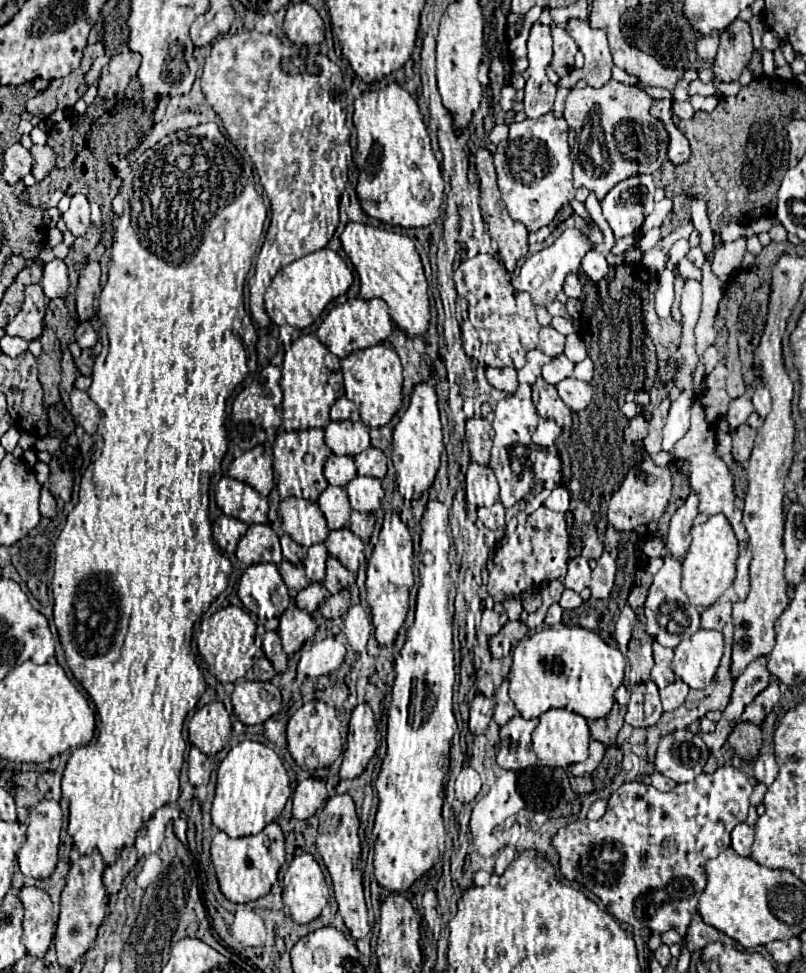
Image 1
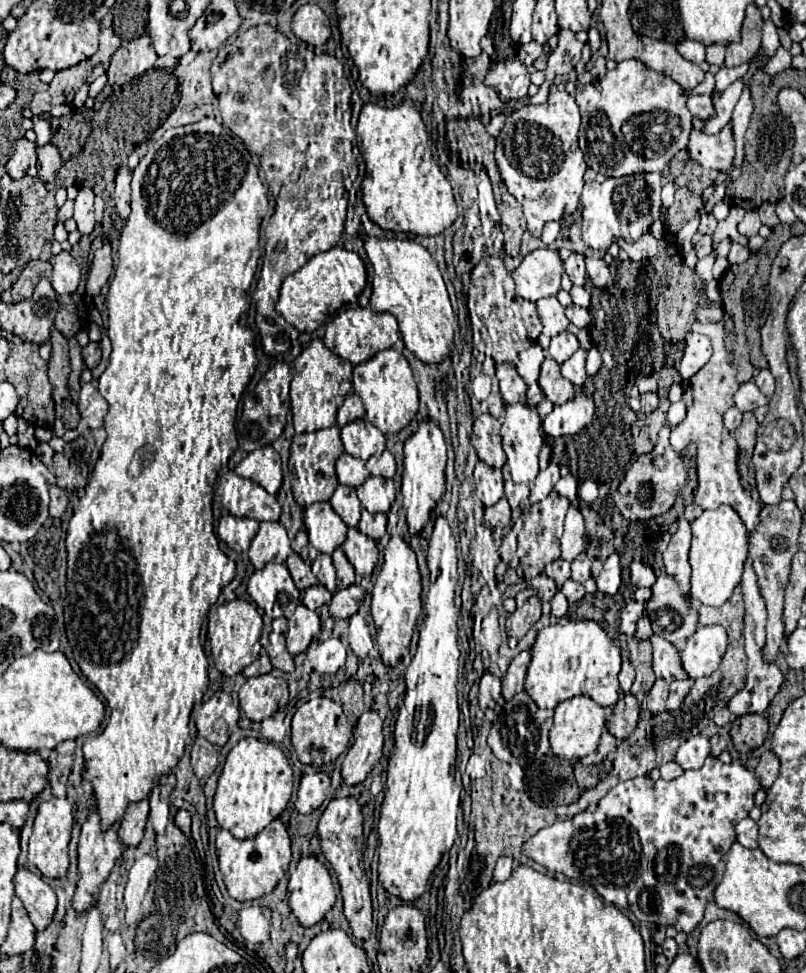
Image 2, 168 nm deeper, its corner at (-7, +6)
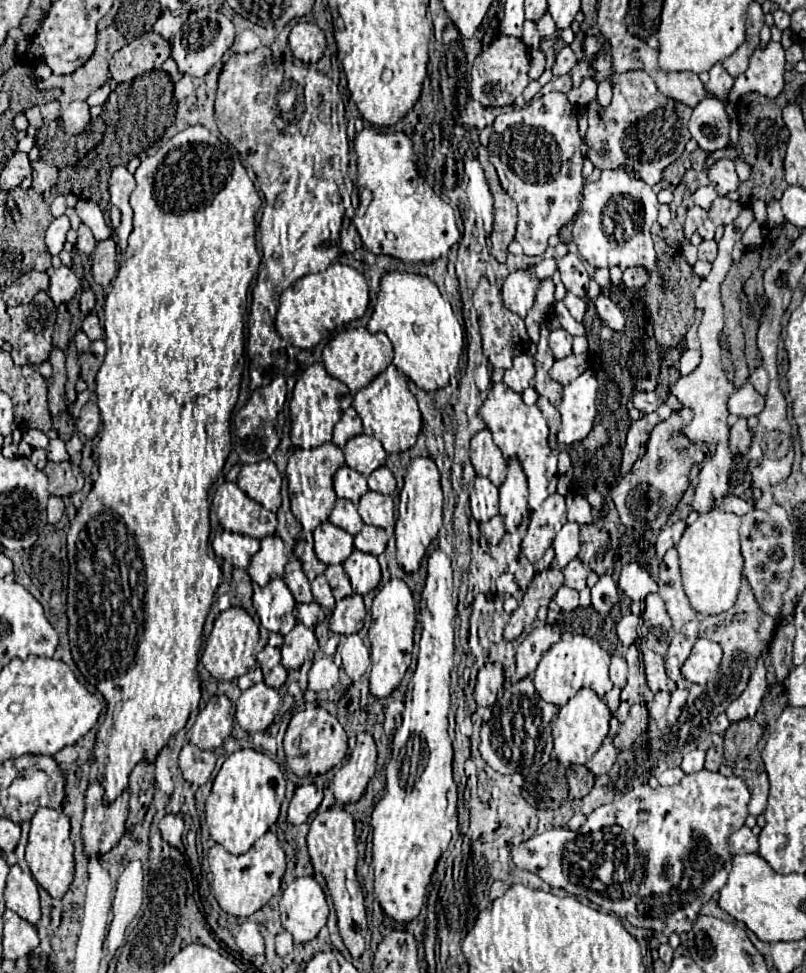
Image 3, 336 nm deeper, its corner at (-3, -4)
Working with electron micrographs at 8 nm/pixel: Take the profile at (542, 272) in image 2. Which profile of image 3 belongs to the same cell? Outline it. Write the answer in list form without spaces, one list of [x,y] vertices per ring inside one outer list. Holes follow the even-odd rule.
[[[517,270],[517,272],[509,274],[501,288],[505,308],[511,310],[513,314],[525,318],[525,314],[535,304],[537,286],[539,286],[539,280],[533,274],[529,274],[527,270]]]

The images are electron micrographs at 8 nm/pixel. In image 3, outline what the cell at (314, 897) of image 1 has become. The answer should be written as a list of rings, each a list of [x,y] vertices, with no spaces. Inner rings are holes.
[[[313,876],[293,880],[279,900],[279,910],[281,926],[291,932],[295,944],[313,940],[329,916],[325,892]]]

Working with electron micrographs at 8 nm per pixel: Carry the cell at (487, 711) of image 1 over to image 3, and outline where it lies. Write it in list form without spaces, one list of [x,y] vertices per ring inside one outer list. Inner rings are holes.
[[[487,662],[477,676],[475,700],[479,706],[493,706],[497,700],[497,692],[503,686],[503,664]]]

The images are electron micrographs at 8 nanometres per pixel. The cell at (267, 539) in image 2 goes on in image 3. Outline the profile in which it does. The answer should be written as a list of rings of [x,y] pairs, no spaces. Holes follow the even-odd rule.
[[[275,534],[261,540],[261,550],[251,558],[247,572],[255,584],[265,586],[269,580],[273,580],[273,576],[283,576],[288,561],[283,540]]]

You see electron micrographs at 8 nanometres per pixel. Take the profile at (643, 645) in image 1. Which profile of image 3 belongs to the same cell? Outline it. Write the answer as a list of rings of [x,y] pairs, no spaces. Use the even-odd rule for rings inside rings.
[[[631,646],[625,654],[625,660],[627,660],[627,666],[629,666],[629,674],[627,674],[627,684],[621,690],[620,705],[616,712],[620,723],[626,720],[629,709],[633,704],[647,705],[654,698],[654,693],[649,690],[649,686],[645,682],[641,652],[635,646]]]

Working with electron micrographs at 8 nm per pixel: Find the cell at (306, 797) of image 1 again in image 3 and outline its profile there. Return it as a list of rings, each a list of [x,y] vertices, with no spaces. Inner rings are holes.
[[[303,784],[295,790],[295,796],[289,802],[289,812],[287,820],[291,824],[303,824],[311,812],[319,808],[323,800],[323,790],[317,788],[315,784]]]

